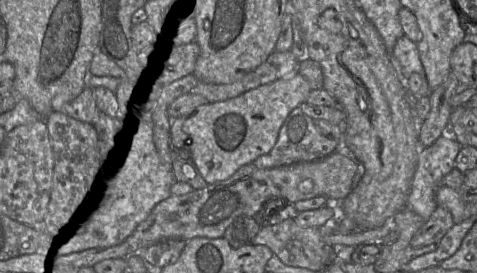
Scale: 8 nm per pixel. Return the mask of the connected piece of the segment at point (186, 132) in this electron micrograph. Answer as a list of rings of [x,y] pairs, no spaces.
[[[297,72],[237,97],[200,105],[171,121],[171,144],[176,148],[188,145],[194,166],[207,184],[224,181],[242,166],[253,163],[259,156],[271,151],[286,117],[294,108],[306,102],[310,91],[308,81]]]

